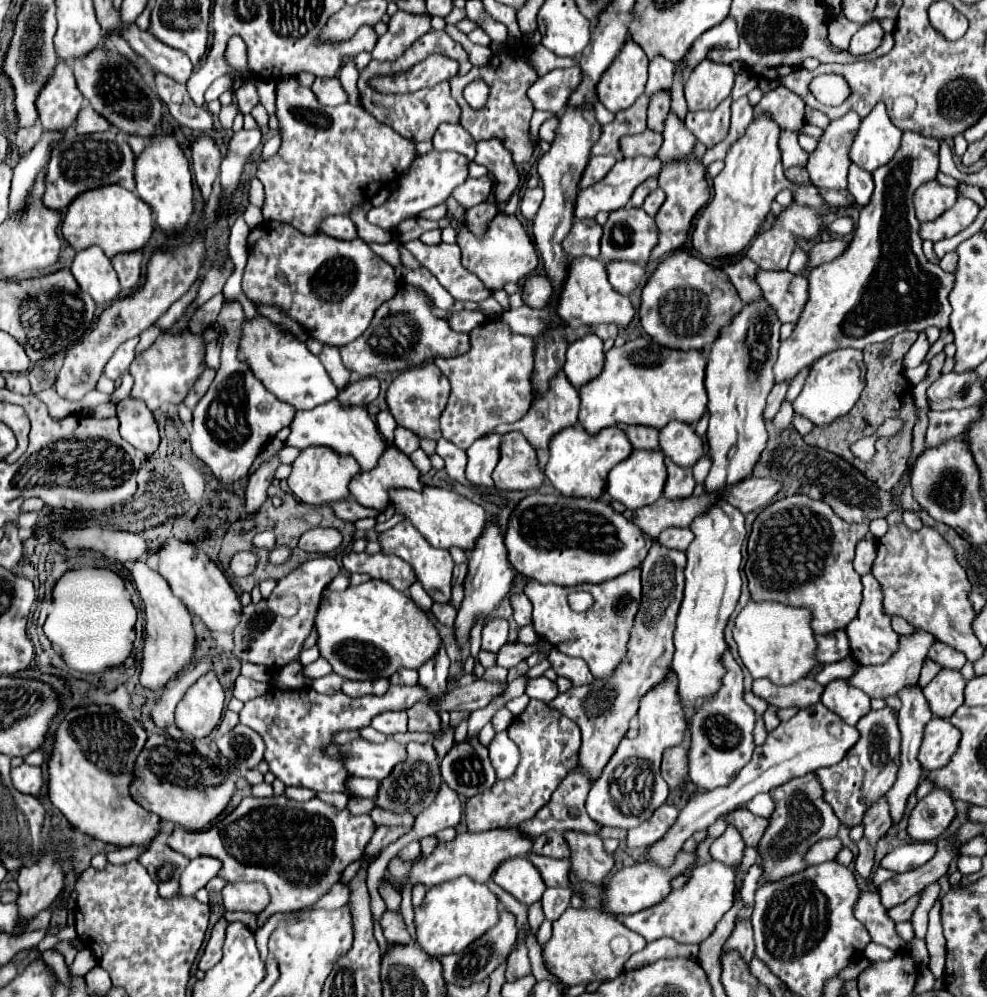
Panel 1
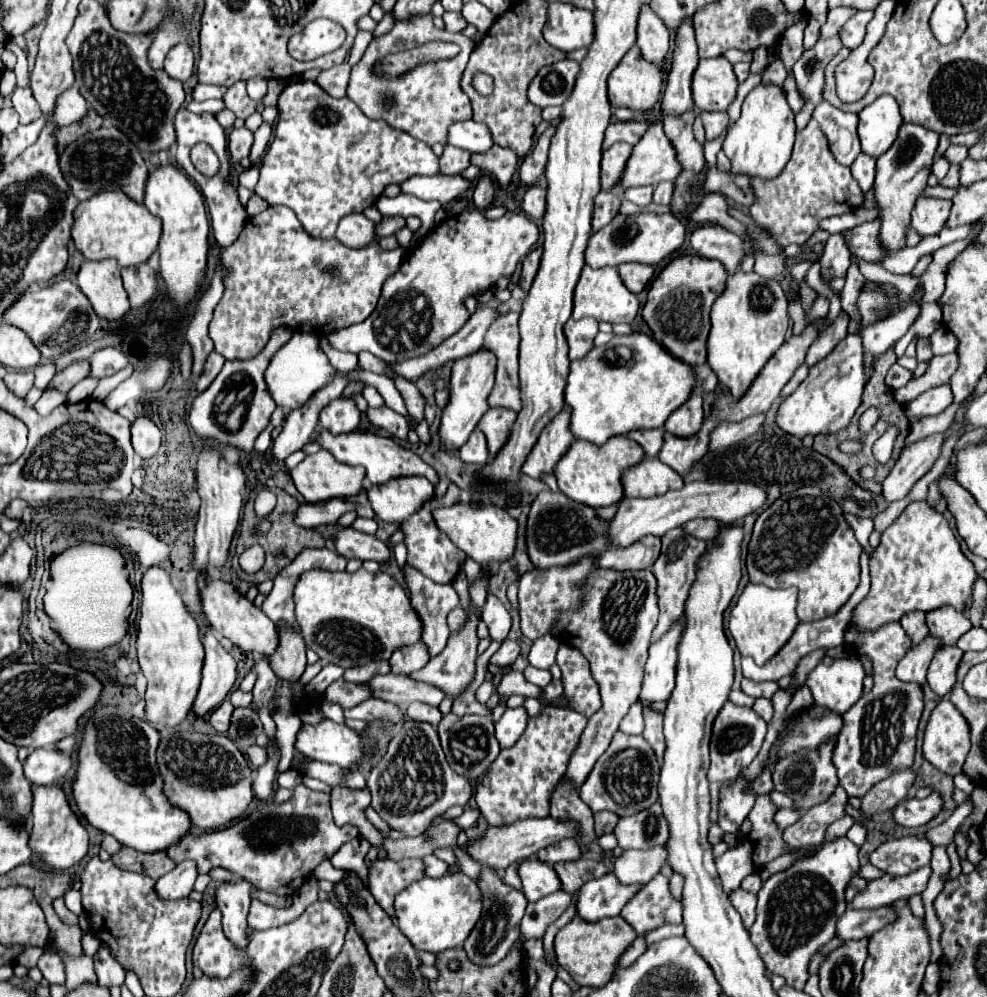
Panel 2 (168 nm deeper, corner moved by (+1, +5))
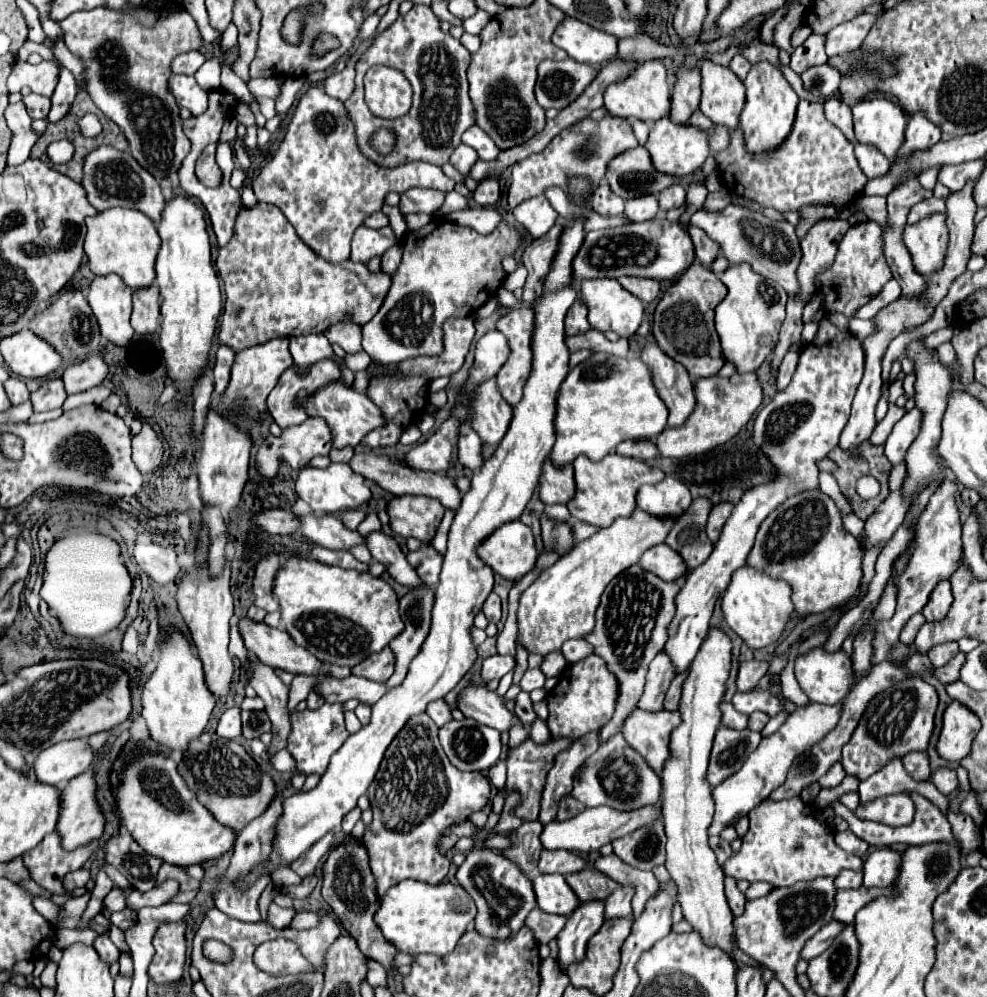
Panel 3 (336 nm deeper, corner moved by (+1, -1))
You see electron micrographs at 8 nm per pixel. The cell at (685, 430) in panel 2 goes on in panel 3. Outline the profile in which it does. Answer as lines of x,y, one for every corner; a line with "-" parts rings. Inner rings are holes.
646,343
640,359
648,363
656,391
670,411
668,425
682,425
696,405
694,381
690,379
688,371
680,363
672,361
672,357
668,357
662,349
658,349
656,343

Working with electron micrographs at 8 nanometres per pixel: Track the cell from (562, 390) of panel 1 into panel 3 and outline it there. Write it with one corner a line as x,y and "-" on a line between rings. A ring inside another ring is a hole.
550,459
544,463
544,471
540,477
540,499
544,505
568,505
568,501
576,493
574,469
572,465
564,465
564,469
556,469

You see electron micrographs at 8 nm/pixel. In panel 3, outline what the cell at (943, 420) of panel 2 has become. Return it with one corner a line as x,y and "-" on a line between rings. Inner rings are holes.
904,463
896,465
896,467
890,471
890,477
888,477
888,487
890,487
890,491
896,491
896,489
902,485
902,479
904,479

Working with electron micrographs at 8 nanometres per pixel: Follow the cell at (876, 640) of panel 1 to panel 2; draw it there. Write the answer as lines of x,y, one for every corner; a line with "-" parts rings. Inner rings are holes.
898,621
886,623
880,627
880,631
864,631
864,635
860,635
860,631
850,625
846,631
846,643
854,645
854,649
862,655
870,657
874,665
874,687
870,693
860,697
860,703
842,715
844,727
836,739
832,763
838,771
840,787
848,793
848,797
862,797
880,779
886,779
894,771
912,767
916,729
924,707
924,695
916,683
902,683
894,675
898,661
912,647
910,637
904,633

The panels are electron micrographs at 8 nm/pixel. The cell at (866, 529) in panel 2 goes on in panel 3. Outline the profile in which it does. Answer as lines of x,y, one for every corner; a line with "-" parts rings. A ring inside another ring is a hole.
826,471
820,473
820,489
834,499
834,503
838,505
838,509
840,509
842,513
850,513
850,511
852,511
852,507
848,505
846,497
840,493
838,483
836,483
836,479
832,477
832,473
826,473

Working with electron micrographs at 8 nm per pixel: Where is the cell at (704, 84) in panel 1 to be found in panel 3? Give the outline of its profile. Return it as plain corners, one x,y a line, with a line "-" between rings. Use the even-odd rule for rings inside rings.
702,61
702,101
700,111
714,123
736,129
740,113
746,101
744,83
722,65
714,61

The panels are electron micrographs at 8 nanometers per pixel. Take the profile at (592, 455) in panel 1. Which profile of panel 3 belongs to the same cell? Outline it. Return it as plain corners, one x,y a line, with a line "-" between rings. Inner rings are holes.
610,453
604,461
588,461
586,457
578,457
574,461
574,477
576,477
576,495
568,503
572,517
590,523
598,529
612,525
616,517
630,517
636,509
636,493
642,485
656,485
666,475
656,467
650,467
642,461
620,457
618,453

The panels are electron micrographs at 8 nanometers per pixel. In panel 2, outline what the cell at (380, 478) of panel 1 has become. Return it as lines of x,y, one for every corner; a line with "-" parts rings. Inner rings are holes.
412,475
404,479
390,479
382,485
370,485
366,495
378,519
386,523
402,523
434,495
434,485
424,477

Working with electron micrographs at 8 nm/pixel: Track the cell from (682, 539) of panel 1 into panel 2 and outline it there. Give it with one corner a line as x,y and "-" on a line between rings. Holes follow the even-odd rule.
692,519
690,523
684,525
684,531
688,531
690,535
696,535
696,539
710,541
716,535
718,527
720,523
716,519

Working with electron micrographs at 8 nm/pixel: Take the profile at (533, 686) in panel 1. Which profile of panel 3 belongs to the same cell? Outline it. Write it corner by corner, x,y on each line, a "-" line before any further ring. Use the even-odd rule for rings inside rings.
528,669
524,673
522,681
520,681
520,689
522,691
534,691
534,689
544,687
544,681
546,681
546,677
544,677
544,673
540,669

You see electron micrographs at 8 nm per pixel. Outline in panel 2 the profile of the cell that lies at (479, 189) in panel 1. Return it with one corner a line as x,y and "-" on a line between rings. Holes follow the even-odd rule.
434,175
434,177
412,177
412,179
406,179
404,183
400,183
400,189
402,193
410,193
410,195
416,195
418,199
424,199
424,201
440,201
442,205
454,201
456,197
464,195
468,189
472,187
472,181
470,179
464,179
462,175
454,175
454,177
448,177
448,175

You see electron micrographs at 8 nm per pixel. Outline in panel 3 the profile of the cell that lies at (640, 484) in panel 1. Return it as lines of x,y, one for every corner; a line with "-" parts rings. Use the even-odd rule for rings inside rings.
666,477
658,485
644,485
638,493
638,509
652,517
680,517
692,503
692,495
684,483

